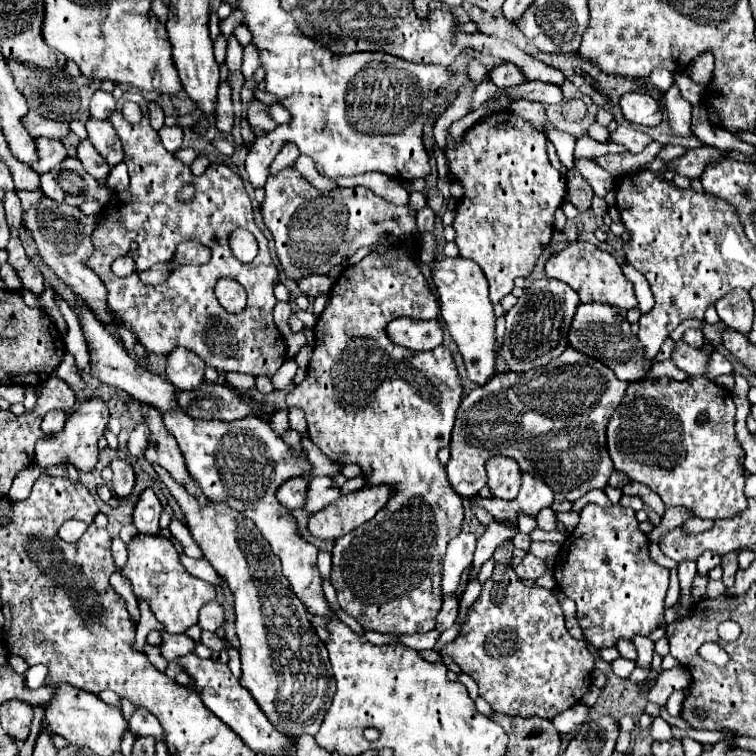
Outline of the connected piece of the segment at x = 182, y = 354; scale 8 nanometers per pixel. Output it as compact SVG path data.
M176 348L168 356L166 376L178 390L192 392L204 382L204 368L206 364L202 358L196 358L196 354L184 348Z

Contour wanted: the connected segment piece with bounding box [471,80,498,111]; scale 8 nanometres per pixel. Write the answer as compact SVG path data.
M486 80L477 86L472 98L472 108L474 111L479 108L483 101L487 101L497 92L498 87L491 81Z

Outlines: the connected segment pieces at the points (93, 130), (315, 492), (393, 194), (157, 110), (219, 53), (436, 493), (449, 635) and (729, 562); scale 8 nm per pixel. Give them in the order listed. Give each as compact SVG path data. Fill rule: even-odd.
M86 120L86 130L88 130L88 140L92 146L98 150L98 154L108 162L108 166L116 166L122 162L124 152L120 146L120 138L116 136L116 130L108 120Z
M316 476L308 484L308 498L304 502L304 510L314 514L314 512L326 508L328 504L332 504L336 498L340 498L340 490L334 486L332 478Z
M370 172L370 174L362 174L362 176L338 177L336 178L338 186L368 186L372 192L396 202L396 204L406 204L408 202L408 192L404 190L404 186L386 174L380 172Z
M148 102L148 112L150 112L150 124L152 128L160 130L164 126L164 112L156 102Z
M219 33L214 42L214 56L219 66L221 66L225 62L226 48L227 48L227 40L221 33Z
M402 240L396 248L392 248L388 254L384 256L376 256L376 254L368 254L362 262L358 262L352 268L346 268L342 272L342 280L336 280L332 290L330 290L330 300L328 306L324 308L324 312L320 314L316 326L314 326L314 334L316 334L316 344L314 344L314 354L306 372L306 378L302 384L298 384L296 388L292 388L286 396L286 404L288 406L296 406L302 408L306 412L306 420L308 420L308 434L310 440L330 458L336 460L340 464L358 464L360 472L366 480L366 486L380 486L386 484L392 488L392 498L388 500L388 504L366 524L358 526L356 530L352 530L350 534L338 538L334 542L334 550L332 550L332 586L336 588L336 594L340 598L340 606L346 614L350 614L352 618L356 618L366 630L378 630L378 632L390 632L390 634L416 634L416 632L428 632L436 626L436 614L442 606L442 594L440 594L440 572L442 572L442 558L446 552L446 544L460 534L460 526L462 526L462 498L452 490L446 470L438 460L438 450L440 448L448 448L450 444L450 432L454 428L454 418L456 418L456 410L460 406L462 400L462 384L460 384L460 376L456 372L456 364L450 356L450 352L446 348L434 348L430 352L412 352L408 348L400 348L394 342L390 342L390 338L386 336L384 328L390 320L400 318L400 316L408 316L408 318L436 318L438 316L438 300L432 294L426 278L422 276L420 268L418 268L418 240Z
M455 622L451 628L441 633L440 638L433 650L436 652L440 652L445 644L451 642L456 638L456 636L458 636L459 632L460 624L459 622Z
M736 552L732 554L724 554L722 556L722 568L724 568L724 586L730 588L734 584L734 568L738 568L738 560L736 560Z

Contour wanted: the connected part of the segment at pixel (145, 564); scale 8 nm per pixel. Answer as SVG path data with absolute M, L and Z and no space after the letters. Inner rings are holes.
M136 534L128 542L128 562L120 572L130 582L134 596L148 602L156 620L164 624L170 634L184 634L190 626L198 624L198 610L216 598L216 588L188 574L174 546L164 536Z

